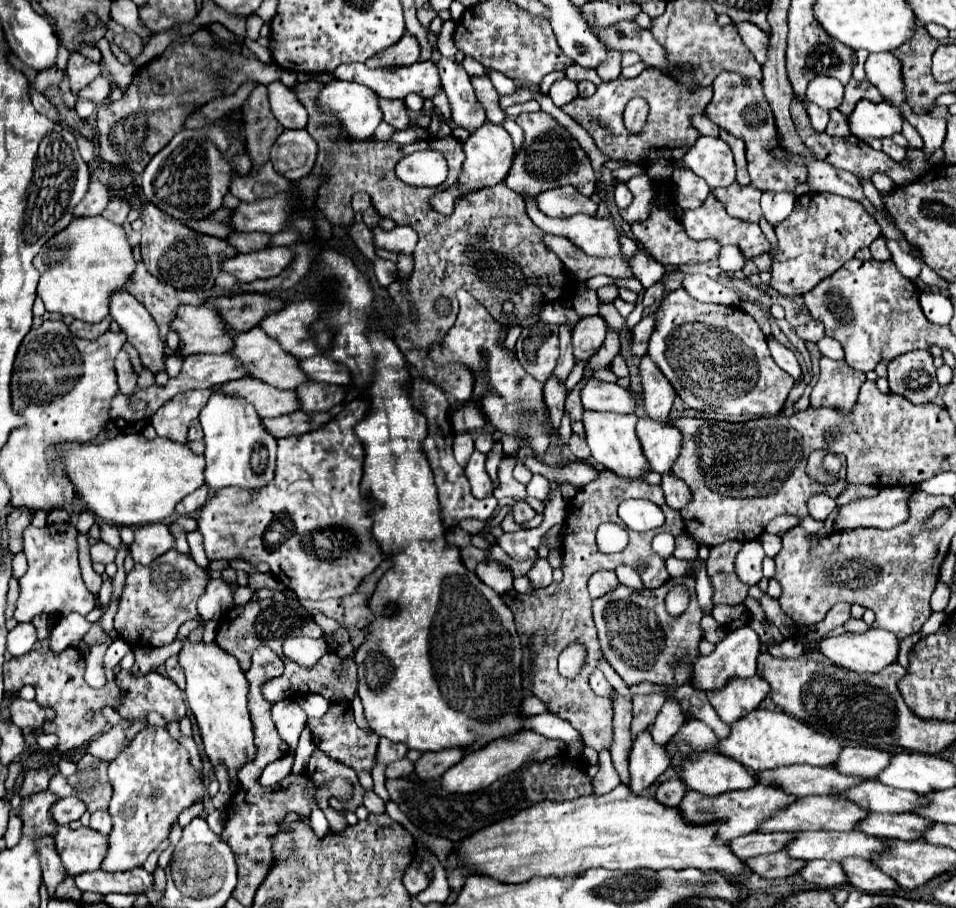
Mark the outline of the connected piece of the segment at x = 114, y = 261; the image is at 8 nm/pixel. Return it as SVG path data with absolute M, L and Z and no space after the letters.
M74 217L72 223L56 233L34 257L34 267L40 269L40 283L38 283L38 297L44 301L46 311L72 315L74 319L86 323L98 323L110 313L110 295L116 291L124 291L128 281L136 271L136 259L132 247L128 243L128 235L122 225L116 225L104 217Z

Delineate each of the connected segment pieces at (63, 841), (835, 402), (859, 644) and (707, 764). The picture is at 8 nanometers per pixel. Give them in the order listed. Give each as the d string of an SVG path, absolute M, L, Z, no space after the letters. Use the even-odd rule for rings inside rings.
M60 825L56 849L66 873L76 877L76 873L86 873L102 865L108 853L108 837L90 827L70 829L68 825Z
M822 357L820 377L818 383L812 387L810 405L850 411L864 381L866 375L852 369L846 361L832 361L828 357Z
M870 627L866 633L844 633L838 637L822 639L820 649L826 659L830 659L832 663L836 663L844 669L852 669L858 673L880 673L884 667L888 667L890 663L894 663L898 659L900 643L894 633Z
M716 751L692 755L690 761L682 763L680 777L690 789L704 795L750 789L758 781L750 769Z

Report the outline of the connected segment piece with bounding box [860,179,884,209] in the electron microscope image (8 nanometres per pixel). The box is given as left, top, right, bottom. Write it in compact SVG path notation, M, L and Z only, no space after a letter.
M864 179L864 181L860 181L860 183L862 183L862 187L864 187L864 195L866 195L874 205L880 205L880 209L884 209L882 199L880 199L880 193L878 193L876 187L872 185L872 181L870 181L870 179Z

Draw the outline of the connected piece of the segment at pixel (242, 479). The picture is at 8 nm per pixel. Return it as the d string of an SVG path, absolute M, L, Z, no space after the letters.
M222 389L212 391L208 403L200 411L200 423L204 429L206 443L206 483L212 491L220 487L260 487L274 477L276 465L276 439L264 429L260 415L254 405L242 397L224 393Z

